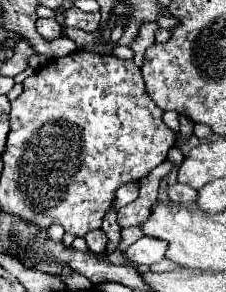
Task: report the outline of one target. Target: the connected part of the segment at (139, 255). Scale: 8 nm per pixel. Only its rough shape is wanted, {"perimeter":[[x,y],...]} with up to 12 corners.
{"perimeter":[[143,236],[125,254],[151,266],[165,258],[167,242]]}

